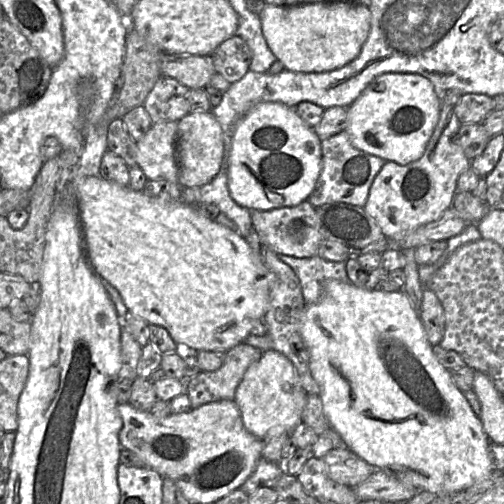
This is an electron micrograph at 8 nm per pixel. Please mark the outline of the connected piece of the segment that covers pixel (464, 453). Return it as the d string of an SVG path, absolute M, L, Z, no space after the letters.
M329 280L322 286L320 299L314 304L307 305L304 309L300 331L309 352L311 374L320 389L319 397L324 414L345 441L348 449L358 457L376 469L390 472L399 481L414 486L418 491L428 491L438 495L457 494L493 475L496 469L490 451L491 441L484 430L483 423L471 408L463 392L455 385L450 370L438 361L424 325L404 290L382 292L377 289L362 289L351 282Z

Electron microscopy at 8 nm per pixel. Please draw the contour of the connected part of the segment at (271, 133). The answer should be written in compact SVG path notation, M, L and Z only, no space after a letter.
M274 102L258 103L234 129L228 189L234 202L249 211L294 207L307 201L321 168L321 140L292 107Z

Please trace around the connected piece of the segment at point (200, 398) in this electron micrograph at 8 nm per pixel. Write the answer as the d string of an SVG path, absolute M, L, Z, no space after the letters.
M243 342L226 352L218 370L201 371L191 380L185 381L192 409L219 400L234 400L246 370L262 354L260 349Z

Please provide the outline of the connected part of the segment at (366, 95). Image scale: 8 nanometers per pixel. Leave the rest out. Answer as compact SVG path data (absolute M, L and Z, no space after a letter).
M384 73L376 77L347 107L347 131L352 145L370 155L400 165L419 159L440 116L441 101L432 82L417 73Z

